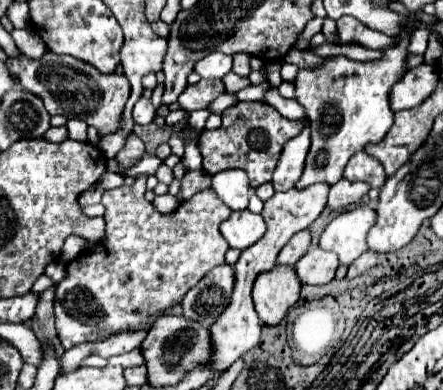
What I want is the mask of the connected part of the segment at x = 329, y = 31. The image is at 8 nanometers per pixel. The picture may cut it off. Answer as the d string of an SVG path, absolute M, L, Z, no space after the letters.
M328 17L325 18L325 26L322 28L322 32L325 36L326 43L338 44L338 37L336 35L337 26L336 21Z

